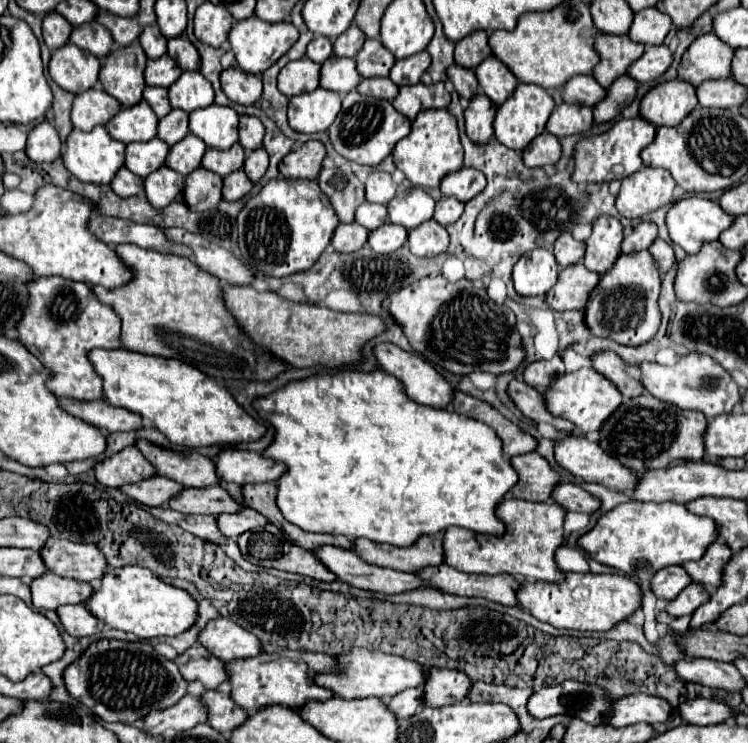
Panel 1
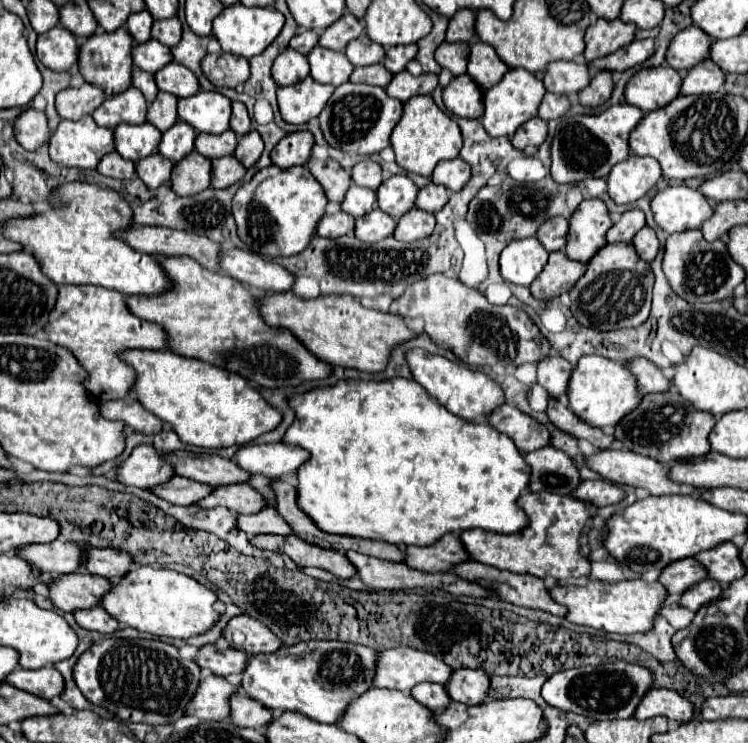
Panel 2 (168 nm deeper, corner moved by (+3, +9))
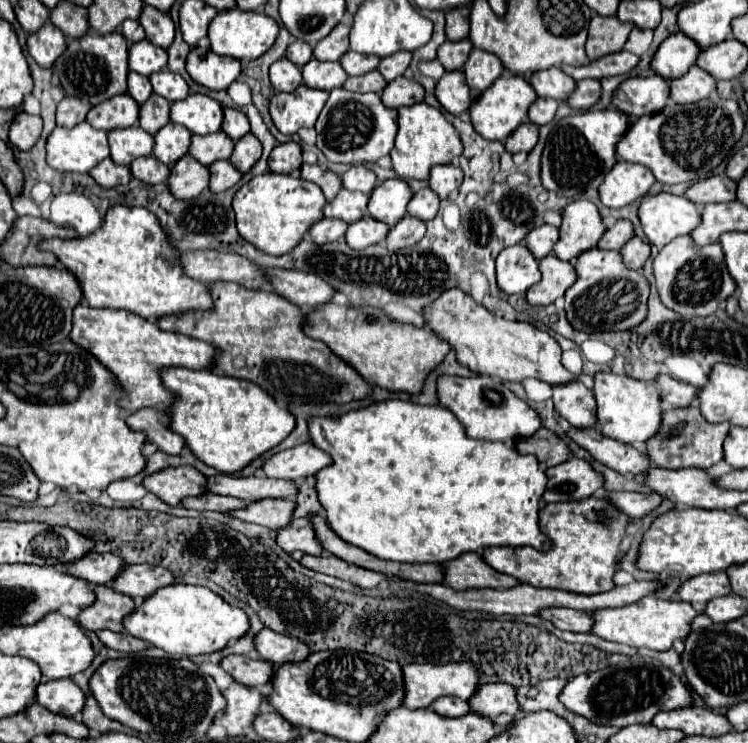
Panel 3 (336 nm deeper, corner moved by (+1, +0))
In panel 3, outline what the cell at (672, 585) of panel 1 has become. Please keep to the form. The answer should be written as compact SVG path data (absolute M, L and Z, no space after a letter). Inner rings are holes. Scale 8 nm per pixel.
M726 572L700 574L700 576L686 580L678 588L678 596L684 602L690 602L694 606L698 606L698 604L704 606L706 602L720 598L720 596L728 596L728 594L732 594L732 590L730 590L730 580L728 580Z

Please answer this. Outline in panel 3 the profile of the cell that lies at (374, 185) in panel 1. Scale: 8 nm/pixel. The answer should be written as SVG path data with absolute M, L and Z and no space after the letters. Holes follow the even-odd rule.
M356 164L356 166L350 166L350 170L346 170L342 176L342 186L346 190L358 190L358 192L364 192L364 194L370 194L372 188L376 186L376 174L372 170L368 170L366 166L362 164Z

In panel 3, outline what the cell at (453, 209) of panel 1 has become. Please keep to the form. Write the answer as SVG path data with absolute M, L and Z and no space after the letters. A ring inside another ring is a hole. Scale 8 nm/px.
M422 188L412 196L412 200L408 204L408 214L426 222L436 216L438 204L440 204L440 198L430 188Z

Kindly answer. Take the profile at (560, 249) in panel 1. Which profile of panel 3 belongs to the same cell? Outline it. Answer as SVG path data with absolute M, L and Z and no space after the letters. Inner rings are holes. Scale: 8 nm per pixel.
M548 224L530 230L530 234L524 238L526 248L528 248L528 250L534 254L534 258L538 258L538 260L542 260L544 256L548 256L548 254L552 252L556 240L558 240L558 228L556 228L556 226L548 226Z

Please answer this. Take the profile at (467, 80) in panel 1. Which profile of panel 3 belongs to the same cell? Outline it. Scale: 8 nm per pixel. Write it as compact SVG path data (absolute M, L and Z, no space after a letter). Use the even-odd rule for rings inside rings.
M468 38L458 40L458 42L446 40L438 48L438 60L446 70L460 70L464 66L470 50L472 50L472 42Z

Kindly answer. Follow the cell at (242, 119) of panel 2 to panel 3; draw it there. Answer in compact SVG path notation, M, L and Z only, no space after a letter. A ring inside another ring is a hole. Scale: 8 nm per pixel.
M222 106L222 110L224 110L222 132L226 132L234 142L250 132L250 124L248 124L248 118L244 112L240 112L236 108L226 108L226 106Z

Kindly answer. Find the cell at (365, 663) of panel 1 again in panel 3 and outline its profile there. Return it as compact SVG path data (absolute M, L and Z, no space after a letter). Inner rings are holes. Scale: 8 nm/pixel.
M450 662L450 664L408 664L404 670L404 682L406 682L406 698L404 706L410 710L416 708L430 708L434 700L440 696L458 696L462 700L470 700L472 694L478 690L478 668L474 662Z

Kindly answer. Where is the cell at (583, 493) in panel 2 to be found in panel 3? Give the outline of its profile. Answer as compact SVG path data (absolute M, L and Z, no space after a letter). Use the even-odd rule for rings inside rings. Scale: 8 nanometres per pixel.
M608 492L606 496L610 496L610 502L614 502L614 506L618 506L630 518L642 518L662 504L662 496L654 492Z

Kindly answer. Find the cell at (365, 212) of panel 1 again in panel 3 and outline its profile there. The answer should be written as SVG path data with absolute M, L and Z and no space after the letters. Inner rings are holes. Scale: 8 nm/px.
M342 188L332 202L326 202L322 212L326 218L332 216L332 218L340 218L352 224L366 214L366 202L368 202L366 194L358 194L358 192L350 192Z

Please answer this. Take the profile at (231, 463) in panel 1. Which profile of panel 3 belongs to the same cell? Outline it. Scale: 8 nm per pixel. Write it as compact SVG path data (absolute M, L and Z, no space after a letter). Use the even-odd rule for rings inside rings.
M312 442L282 450L274 454L264 464L264 474L270 478L282 478L282 480L298 480L306 476L314 476L318 470L332 464L332 458L316 448Z

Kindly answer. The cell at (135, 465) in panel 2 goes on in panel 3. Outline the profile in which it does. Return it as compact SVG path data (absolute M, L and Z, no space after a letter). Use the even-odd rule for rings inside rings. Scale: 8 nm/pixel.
M194 466L166 468L144 478L144 486L170 506L178 506L186 496L200 496L208 492L206 476Z

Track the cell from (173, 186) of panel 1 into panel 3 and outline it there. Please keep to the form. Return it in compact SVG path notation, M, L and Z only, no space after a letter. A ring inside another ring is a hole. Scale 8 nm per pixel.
M142 156L130 164L130 172L134 178L138 178L146 184L160 184L160 182L166 182L170 168L162 162L158 162L154 156Z

